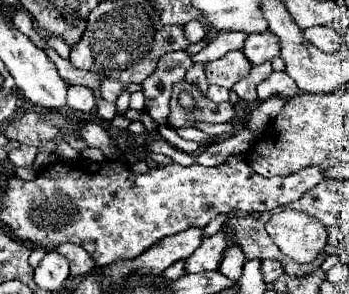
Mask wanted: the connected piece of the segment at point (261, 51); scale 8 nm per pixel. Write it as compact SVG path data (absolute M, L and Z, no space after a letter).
M249 33L243 45L243 53L251 65L261 65L277 57L277 37L273 33Z

